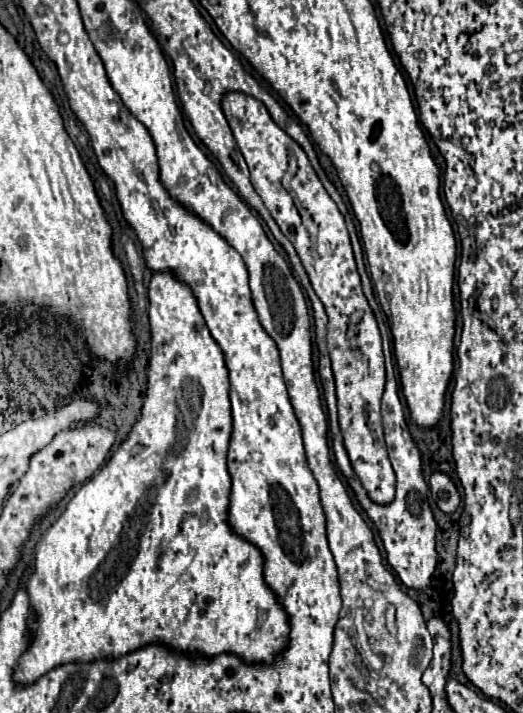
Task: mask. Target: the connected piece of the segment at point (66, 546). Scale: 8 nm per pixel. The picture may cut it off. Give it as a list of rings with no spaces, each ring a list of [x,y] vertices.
[[[170,272],[153,273],[148,288],[150,308],[150,332],[152,332],[152,348],[150,348],[150,364],[148,364],[148,388],[144,392],[144,402],[140,408],[140,418],[132,424],[128,436],[112,454],[112,458],[90,478],[86,480],[74,498],[66,504],[66,510],[60,518],[50,526],[44,540],[36,548],[36,564],[34,574],[28,584],[28,592],[32,598],[32,608],[38,610],[38,622],[30,624],[32,630],[32,646],[18,660],[18,672],[14,672],[14,680],[18,684],[28,684],[30,680],[38,680],[42,672],[50,668],[74,660],[90,660],[90,656],[98,656],[98,652],[130,652],[130,648],[138,648],[138,644],[146,644],[146,640],[166,640],[166,644],[174,644],[178,652],[194,654],[198,648],[202,652],[238,652],[238,656],[246,656],[246,660],[262,660],[270,662],[282,648],[286,648],[290,626],[286,624],[286,612],[278,608],[278,600],[274,600],[274,592],[266,588],[262,580],[262,556],[258,556],[258,548],[246,544],[246,540],[238,540],[230,528],[226,528],[226,504],[230,494],[230,474],[226,472],[226,446],[232,432],[232,412],[230,403],[230,383],[228,368],[222,358],[216,340],[210,336],[206,322],[190,288]]]

